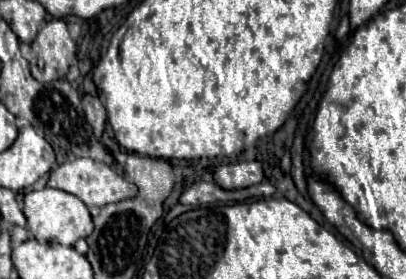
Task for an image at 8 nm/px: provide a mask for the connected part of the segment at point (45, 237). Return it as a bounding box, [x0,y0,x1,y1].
[22,187,94,245]

